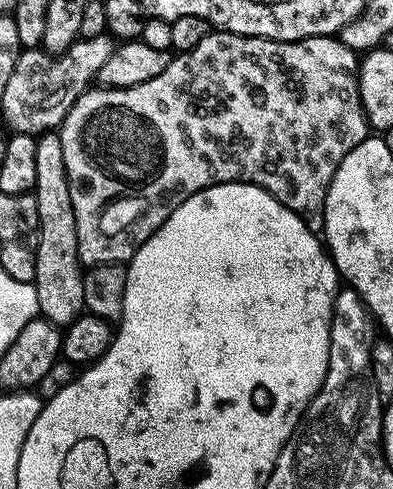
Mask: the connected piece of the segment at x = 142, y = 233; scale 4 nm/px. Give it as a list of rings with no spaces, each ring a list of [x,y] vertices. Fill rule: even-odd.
[[[212,30],[210,35],[197,45],[197,49],[184,51],[172,58],[165,73],[157,73],[153,81],[145,81],[145,85],[132,87],[109,87],[88,89],[69,109],[63,119],[63,126],[58,128],[61,137],[61,149],[65,153],[65,169],[69,181],[69,197],[73,201],[73,217],[77,221],[77,253],[80,264],[84,268],[100,267],[110,263],[130,263],[132,257],[165,225],[167,218],[191,195],[222,183],[252,183],[263,187],[275,196],[281,205],[296,211],[307,222],[309,230],[319,233],[323,230],[323,206],[329,185],[333,181],[333,173],[341,165],[341,161],[363,139],[368,138],[369,124],[367,114],[363,112],[363,102],[359,96],[359,65],[361,59],[354,51],[350,51],[342,38],[334,35],[318,35],[308,39],[298,39],[288,43],[278,43],[276,39],[262,39],[252,35],[234,35],[228,31]]]

